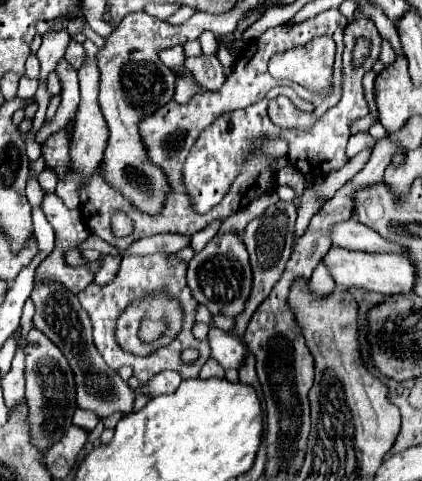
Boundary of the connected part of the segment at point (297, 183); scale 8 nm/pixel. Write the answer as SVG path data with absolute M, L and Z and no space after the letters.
M286 165L284 169L280 169L280 171L276 173L276 181L278 181L280 185L290 185L290 187L296 189L296 199L294 199L294 203L298 205L298 203L300 203L300 195L302 195L302 191L304 191L304 175L302 175L296 167Z

